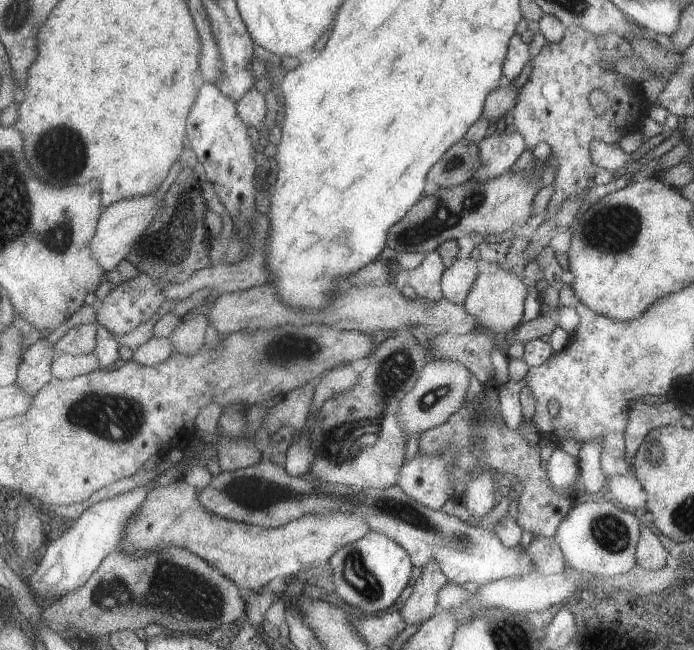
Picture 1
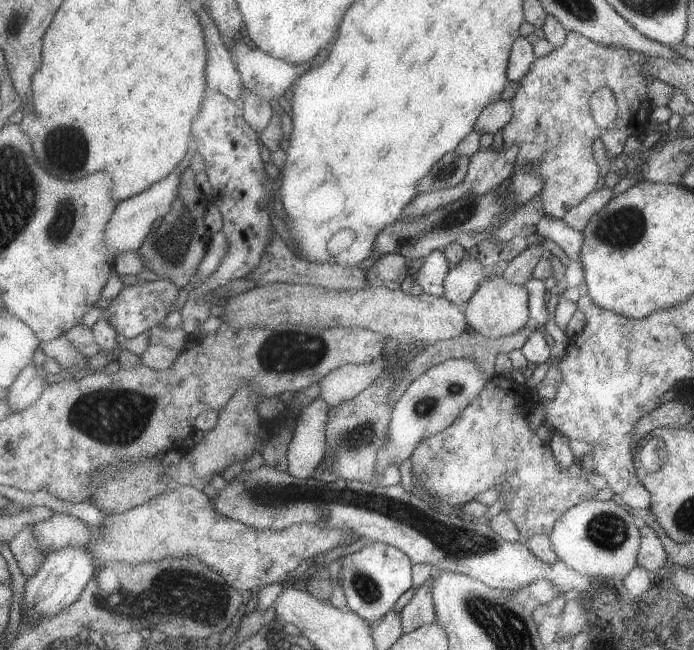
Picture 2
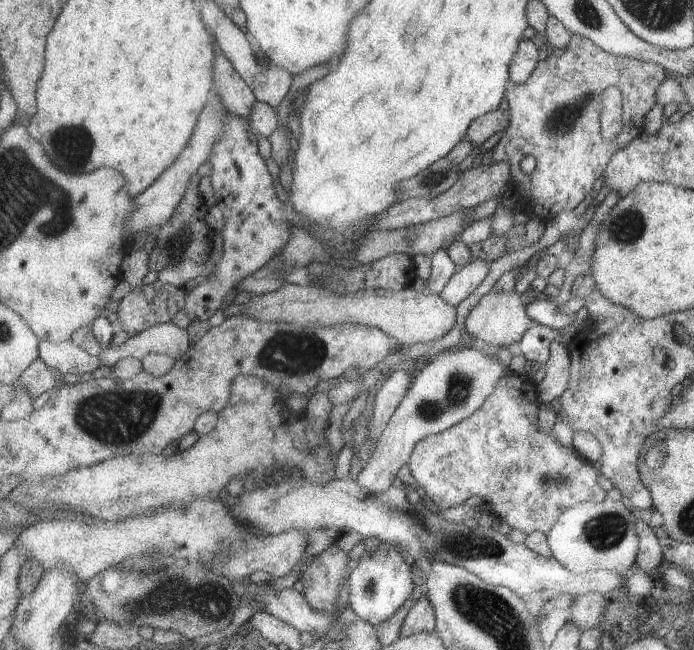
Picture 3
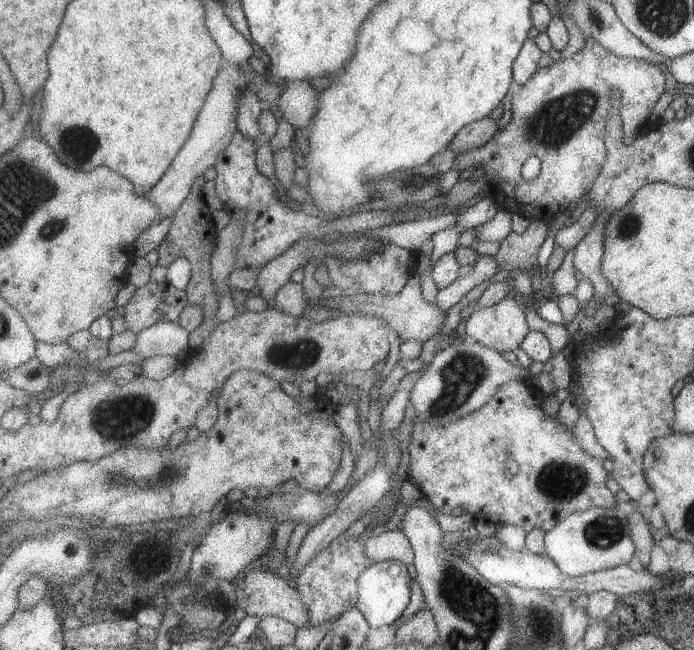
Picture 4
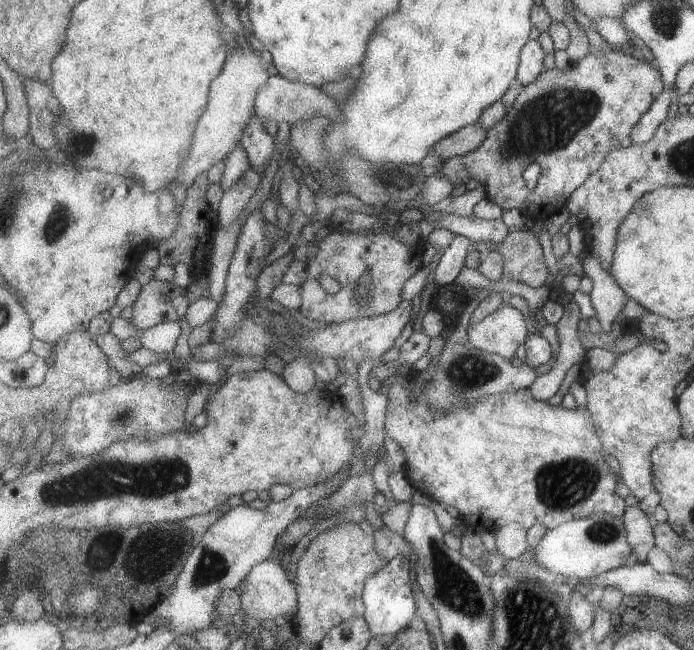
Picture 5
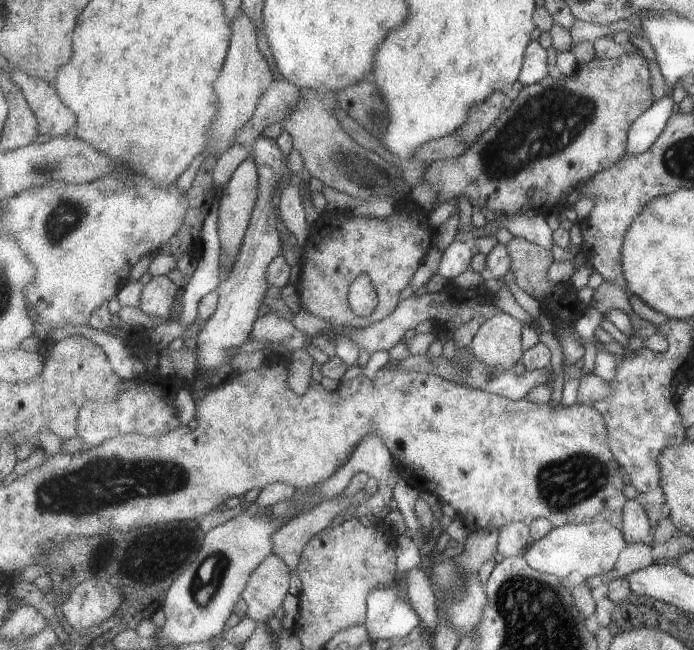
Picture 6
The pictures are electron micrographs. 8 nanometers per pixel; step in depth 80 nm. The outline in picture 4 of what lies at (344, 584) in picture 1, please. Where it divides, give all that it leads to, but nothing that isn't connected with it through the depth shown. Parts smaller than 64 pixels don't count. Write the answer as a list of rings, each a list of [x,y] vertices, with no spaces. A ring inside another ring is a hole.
[[[400,560],[377,561],[359,575],[358,609],[365,615],[372,628],[392,626],[402,618],[412,599],[411,570]]]

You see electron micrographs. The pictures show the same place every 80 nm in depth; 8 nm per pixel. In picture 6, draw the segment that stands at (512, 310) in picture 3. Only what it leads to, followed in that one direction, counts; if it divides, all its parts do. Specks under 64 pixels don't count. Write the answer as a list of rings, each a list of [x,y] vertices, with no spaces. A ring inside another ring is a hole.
[[[499,313],[479,327],[471,344],[472,353],[488,365],[513,370],[524,355],[521,346],[523,328],[525,326],[521,320],[507,313]]]

